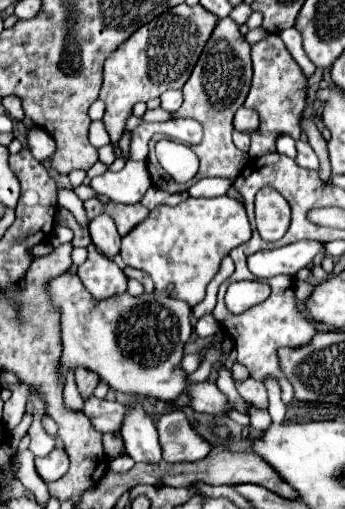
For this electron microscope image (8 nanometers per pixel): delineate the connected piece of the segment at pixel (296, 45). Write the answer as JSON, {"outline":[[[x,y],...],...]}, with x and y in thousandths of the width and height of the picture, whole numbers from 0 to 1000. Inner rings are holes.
{"outline":[[[835,55],[835,59],[812,63],[812,71],[817,71],[817,79],[823,79],[835,102],[846,106],[846,114],[852,114],[852,118],[864,122],[864,130],[875,134],[881,149],[899,153],[899,149],[910,145],[916,130],[899,122],[899,114],[887,110],[887,102],[881,102],[881,94],[875,94],[875,67],[870,67],[858,55]]]}

